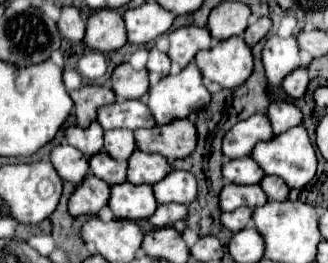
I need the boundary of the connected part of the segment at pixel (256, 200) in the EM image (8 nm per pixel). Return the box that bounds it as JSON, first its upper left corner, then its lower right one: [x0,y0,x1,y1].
[220,184,268,212]

